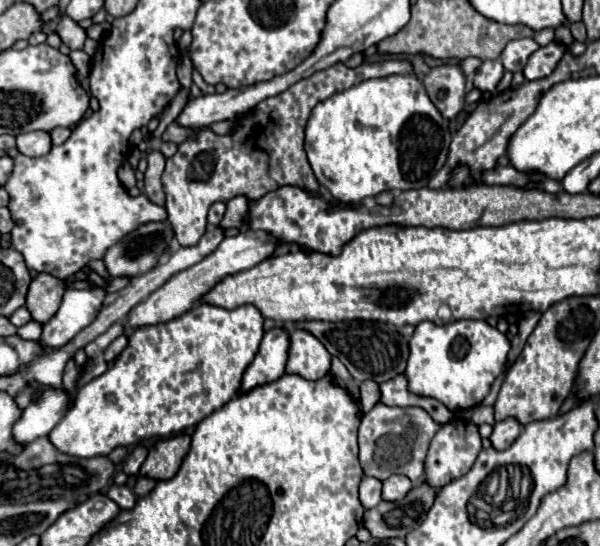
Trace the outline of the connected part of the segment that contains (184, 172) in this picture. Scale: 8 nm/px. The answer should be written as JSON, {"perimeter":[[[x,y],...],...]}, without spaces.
{"perimeter":[[[385,60],[361,64],[357,68],[333,64],[323,72],[315,72],[309,78],[299,80],[299,84],[291,84],[287,92],[259,102],[251,112],[247,112],[247,116],[239,118],[233,132],[219,136],[211,128],[203,128],[179,144],[175,156],[167,158],[165,172],[161,176],[167,196],[167,220],[171,222],[179,244],[195,246],[199,242],[207,226],[207,210],[215,202],[229,202],[235,196],[245,196],[251,202],[287,184],[307,188],[307,192],[319,196],[321,184],[315,182],[315,174],[303,150],[305,126],[311,110],[337,92],[343,92],[363,80],[389,74],[413,74],[413,66],[407,60]]]}

